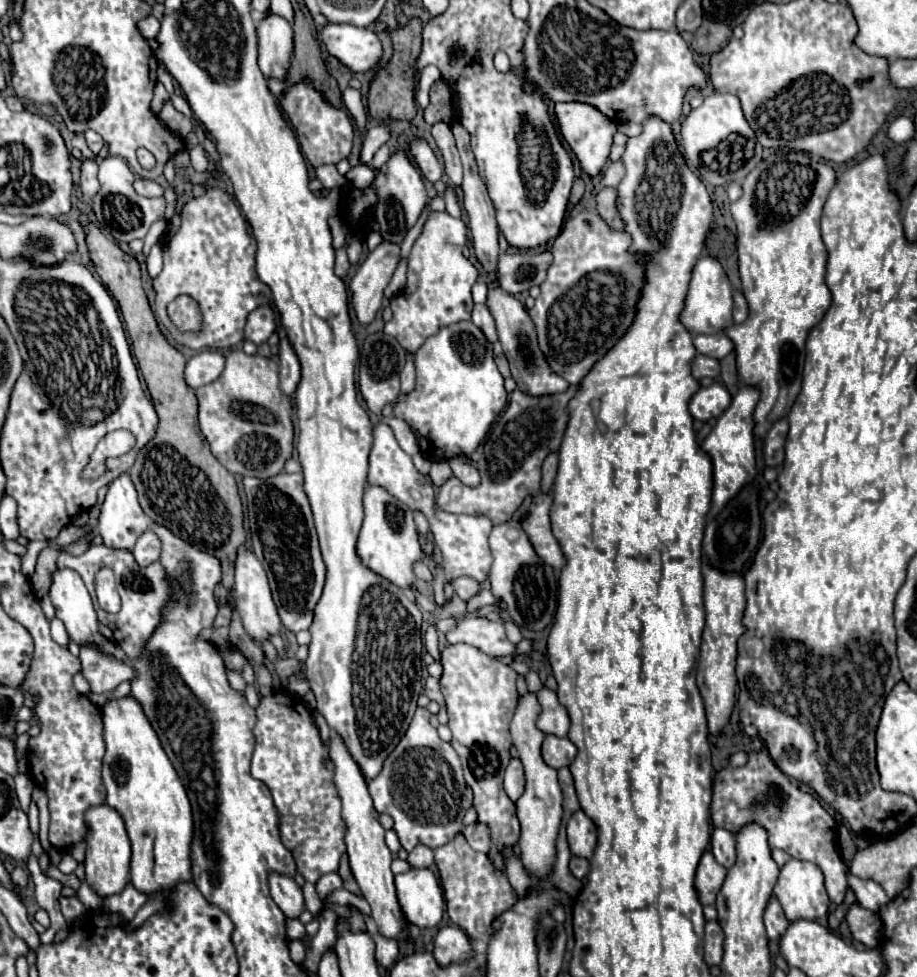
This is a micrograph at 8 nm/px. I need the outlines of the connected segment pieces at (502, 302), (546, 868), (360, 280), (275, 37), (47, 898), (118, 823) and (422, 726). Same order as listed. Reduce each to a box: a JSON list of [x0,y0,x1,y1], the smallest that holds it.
[[487,283,569,395],[511,691,563,877],[351,241,401,323],[257,13,293,79],[27,853,65,945],[83,805,131,899],[369,709,473,851]]

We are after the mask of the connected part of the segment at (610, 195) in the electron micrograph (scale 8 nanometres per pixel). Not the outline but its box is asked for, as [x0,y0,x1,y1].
[595,189,623,231]

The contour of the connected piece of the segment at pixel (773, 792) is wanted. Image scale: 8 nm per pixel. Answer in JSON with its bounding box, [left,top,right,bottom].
[711,751,891,911]

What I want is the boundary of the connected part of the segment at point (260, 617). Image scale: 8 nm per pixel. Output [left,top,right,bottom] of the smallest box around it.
[235,547,281,645]

